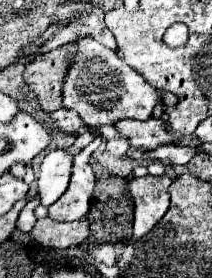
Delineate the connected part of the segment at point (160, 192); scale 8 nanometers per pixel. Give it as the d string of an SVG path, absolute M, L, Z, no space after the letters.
M145 176L133 178L129 182L129 192L135 202L135 218L133 218L133 234L127 244L143 238L167 212L169 194L167 188L173 180L167 176Z

